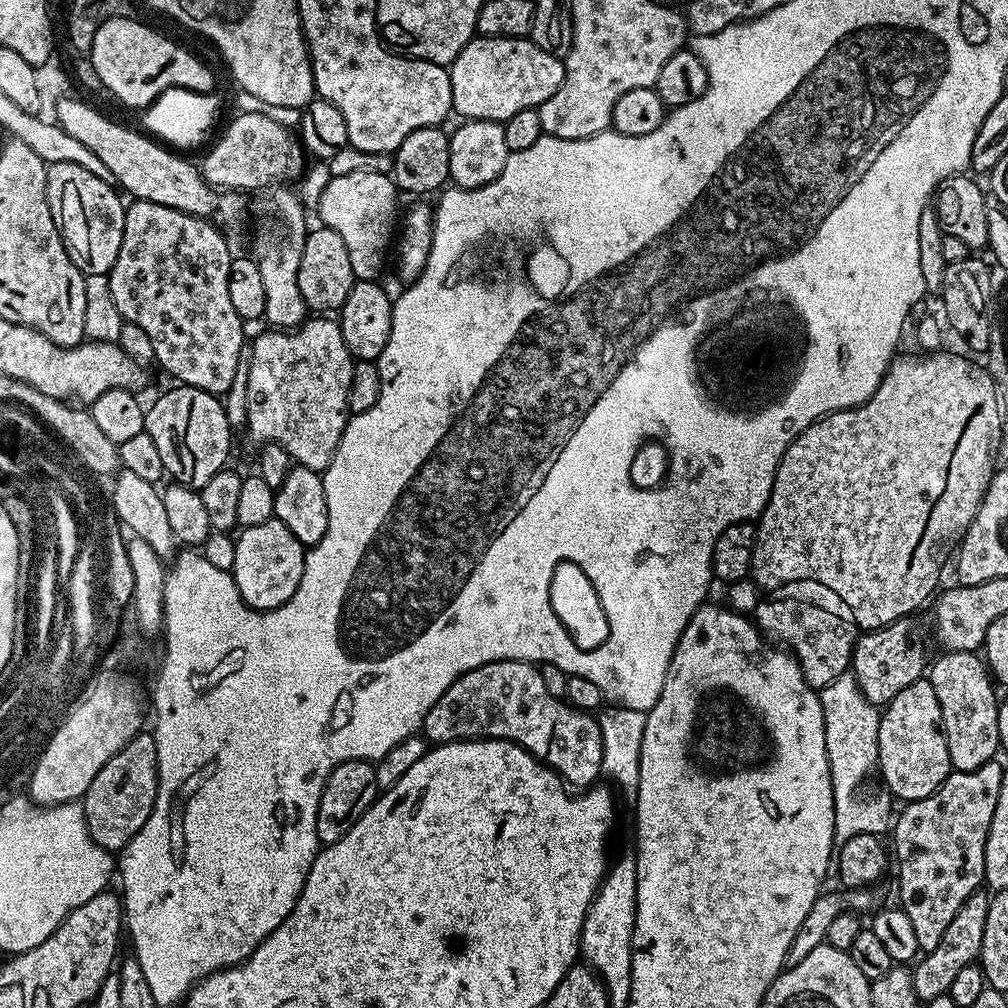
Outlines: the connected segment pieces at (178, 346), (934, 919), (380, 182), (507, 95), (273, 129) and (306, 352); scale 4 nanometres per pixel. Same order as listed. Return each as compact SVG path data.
M133 199L131 203L124 210L124 233L122 234L122 246L118 250L118 258L114 258L114 266L106 273L110 295L118 308L118 314L121 315L124 322L142 326L142 330L146 330L146 338L150 338L150 343L154 345L155 363L161 364L176 379L173 381L190 388L206 390L214 396L223 397L224 393L230 390L230 384L234 379L238 365L238 352L246 343L245 321L240 319L238 310L234 310L234 305L230 303L230 266L234 259L234 253L228 249L228 244L224 241L224 236L220 233L223 231L211 220L201 220L198 216L191 216L182 210L174 210L170 206L162 206L158 202L149 200Z
M994 759L978 766L978 770L949 772L942 786L934 790L934 794L921 800L907 801L891 825L890 848L894 853L896 884L900 887L898 907L906 914L906 918L910 918L921 953L932 952L934 946L938 946L946 926L950 926L950 921L954 919L954 914L958 914L958 910L962 910L965 905L966 898L981 891L984 884L986 838L990 834L990 822L994 822L994 806L998 806L998 790L1002 790L1002 774L1006 770L1005 765L1000 763L999 759Z
M355 172L354 174L344 175L342 177L333 176L329 185L326 186L320 200L318 207L318 214L320 214L319 223L325 228L334 230L334 234L338 234L338 238L342 238L342 242L346 242L346 254L350 254L350 270L354 270L357 280L375 280L379 281L380 271L384 268L384 259L389 259L390 249L394 244L394 233L398 228L398 212L396 216L396 196L398 197L398 189L396 184L393 182L391 175L387 172Z
M477 35L462 49L458 54L458 58L454 58L454 62L448 68L448 73L450 74L450 86L452 87L452 111L457 117L460 115L460 118L464 120L499 120L503 122L514 118L514 114L518 114L518 110L539 109L540 104L546 102L546 98L550 98L550 94L554 94L554 90L558 90L558 86L562 86L564 62L561 57L555 56L554 53L539 48L530 38L502 38L501 36Z
M267 111L244 112L228 124L228 129L216 140L216 145L204 156L202 171L205 180L214 188L248 194L251 188L267 189L269 186L280 186L285 182L299 181L306 169L306 148L295 131L284 124L279 124Z
M308 318L295 330L267 331L268 332L262 333L260 337L255 337L255 339L251 341L254 346L254 362L250 362L249 414L246 432L257 440L257 445L277 444L278 446L282 446L282 450L286 450L286 454L292 457L293 461L295 461L299 467L309 468L315 472L323 473L329 462L332 461L332 455L335 454L338 442L344 433L344 427L348 425L350 419L348 395L350 394L350 378L352 377L354 357L350 354L346 342L342 338L342 330L340 329L339 323L332 318Z

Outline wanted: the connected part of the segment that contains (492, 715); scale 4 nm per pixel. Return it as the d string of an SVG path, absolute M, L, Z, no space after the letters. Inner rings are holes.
M499 660L462 674L448 687L446 694L430 706L422 735L433 745L449 744L455 740L509 740L522 746L541 764L553 768L565 784L576 790L593 787L602 776L602 732L598 730L596 716L550 694L550 690L546 690L546 682L542 682L539 667L527 660Z

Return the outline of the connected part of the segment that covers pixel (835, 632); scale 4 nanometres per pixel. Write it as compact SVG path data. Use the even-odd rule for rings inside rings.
M799 580L786 582L761 595L754 613L754 623L769 641L777 640L795 656L806 682L821 690L830 686L840 675L852 667L852 651L856 645L858 629L850 606L822 582Z

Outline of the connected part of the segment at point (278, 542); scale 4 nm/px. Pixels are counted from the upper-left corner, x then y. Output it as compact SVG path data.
M278 519L267 520L258 526L250 526L235 537L236 553L232 567L232 580L238 586L238 594L245 604L257 612L269 612L286 603L302 582L306 545L298 542Z

